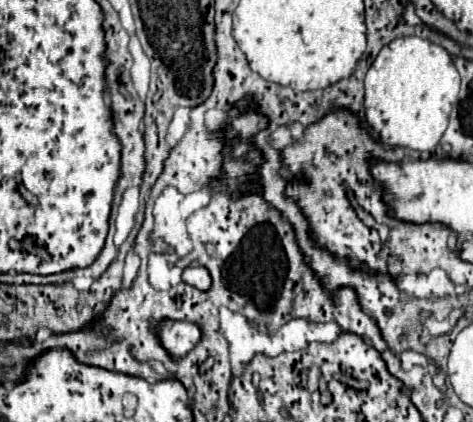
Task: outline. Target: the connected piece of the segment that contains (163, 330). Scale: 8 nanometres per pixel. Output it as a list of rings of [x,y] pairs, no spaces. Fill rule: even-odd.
[[[164,320],[156,326],[156,332],[162,346],[174,358],[188,354],[198,344],[198,340],[202,340],[202,328],[198,328],[198,324],[194,322]],[[166,340],[170,340],[170,344],[166,344]]]

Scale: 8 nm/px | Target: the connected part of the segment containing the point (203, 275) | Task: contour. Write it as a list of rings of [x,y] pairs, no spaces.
[[[202,266],[186,268],[186,270],[182,272],[182,280],[184,280],[184,282],[188,282],[188,284],[192,284],[194,288],[198,288],[198,290],[202,290],[202,292],[206,292],[206,290],[210,290],[210,288],[212,288],[210,272],[208,272],[206,268],[202,268]]]

